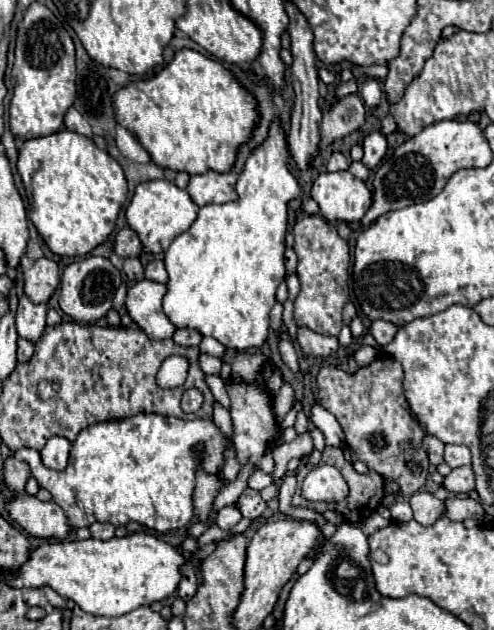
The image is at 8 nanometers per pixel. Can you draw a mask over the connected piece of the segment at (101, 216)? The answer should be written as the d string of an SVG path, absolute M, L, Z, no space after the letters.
M62 130L50 136L26 140L20 148L18 172L30 196L28 218L32 220L38 234L44 238L46 246L54 254L82 258L110 238L110 234L116 228L116 220L122 210L122 204L128 198L128 182L122 166L114 158L110 158L106 150L100 150L90 138L70 130Z

